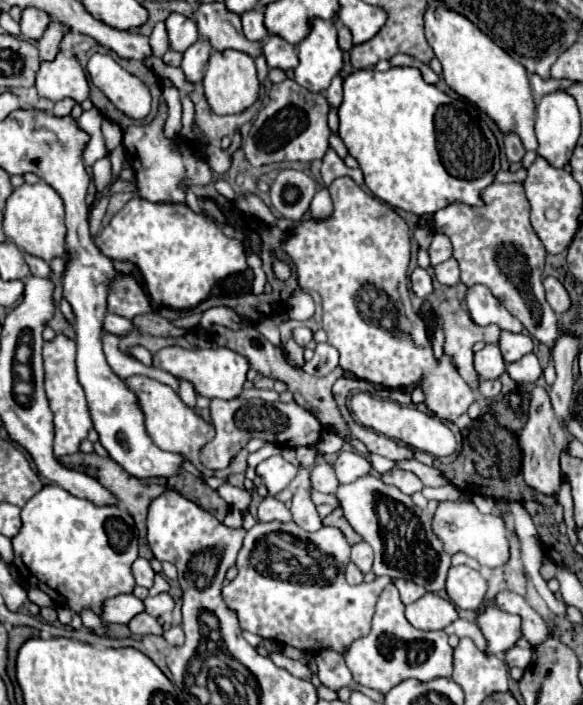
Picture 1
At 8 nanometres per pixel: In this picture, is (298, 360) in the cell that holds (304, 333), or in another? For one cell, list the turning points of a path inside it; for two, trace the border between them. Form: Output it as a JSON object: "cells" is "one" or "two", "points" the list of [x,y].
{"cells":"two","points":[[291,338],[294,339],[294,341],[298,343],[300,347],[304,348]]}

